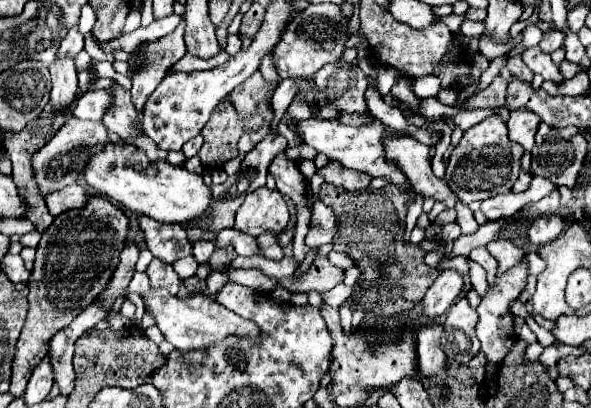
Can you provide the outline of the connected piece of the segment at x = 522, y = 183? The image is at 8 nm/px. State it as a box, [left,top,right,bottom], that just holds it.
[512,170,533,193]

